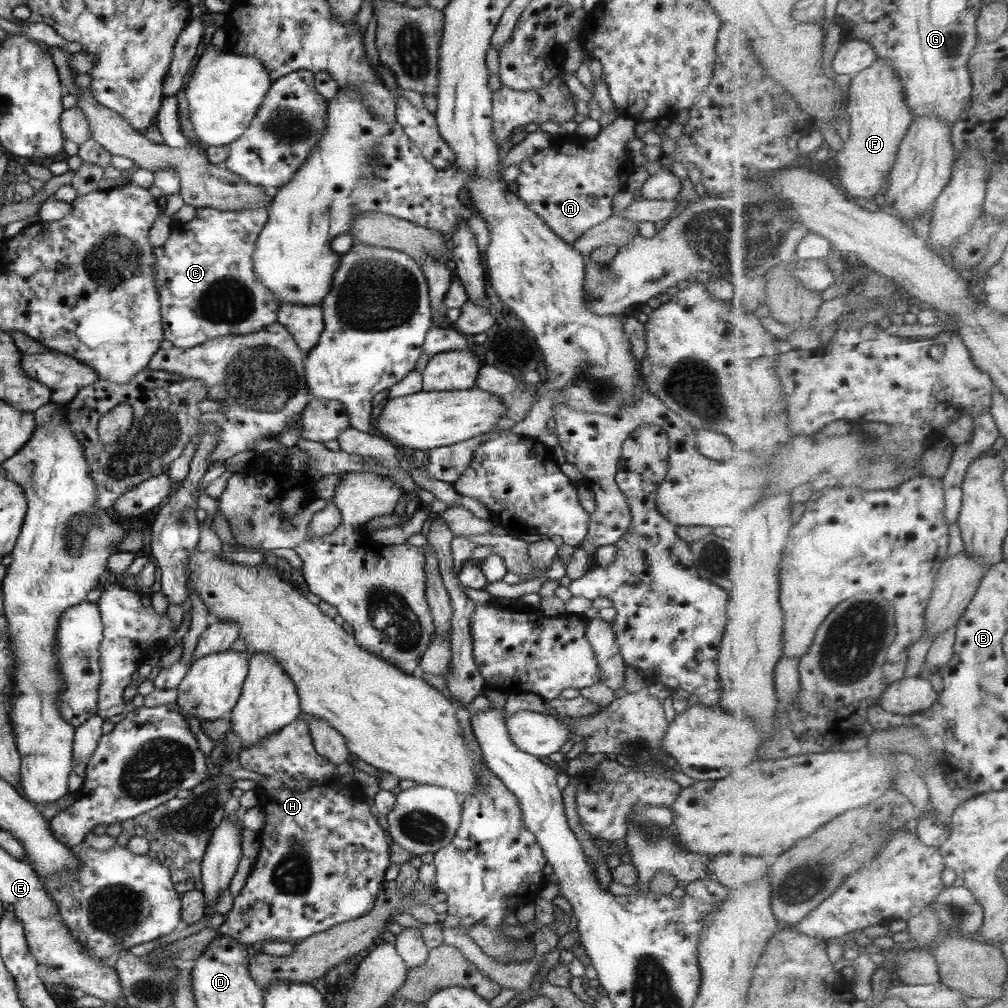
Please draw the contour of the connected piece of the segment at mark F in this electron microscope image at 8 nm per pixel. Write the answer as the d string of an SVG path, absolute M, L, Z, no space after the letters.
M882 57L872 67L867 68L858 76L851 77L853 83L850 89L850 101L848 113L851 116L851 138L846 142L846 147L836 156L836 162L840 167L840 180L843 189L848 196L865 202L867 200L879 199L886 184L886 176L890 172L889 179L892 179L892 170L898 162L898 154L901 146L909 135L910 129L915 121L912 106L906 102L906 88L902 77L896 72L896 67Z

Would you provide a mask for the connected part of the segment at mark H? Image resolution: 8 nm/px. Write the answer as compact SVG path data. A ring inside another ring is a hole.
M300 719L294 720L281 731L269 734L266 738L258 741L258 744L242 749L239 754L239 761L242 768L258 774L258 786L256 786L256 791L260 796L258 805L264 811L266 821L260 830L260 850L246 878L246 884L240 890L240 894L234 897L232 909L225 914L224 921L218 926L219 934L229 936L240 944L253 949L268 941L286 941L294 944L295 940L304 940L337 924L360 918L370 912L370 909L374 908L378 892L380 892L385 881L384 872L391 863L389 846L390 843L394 843L394 840L388 835L388 830L384 831L378 824L377 817L370 811L370 805L368 806L366 803L366 797L361 790L353 782L343 783L341 776L336 774L337 764L326 760L316 752L308 723Z

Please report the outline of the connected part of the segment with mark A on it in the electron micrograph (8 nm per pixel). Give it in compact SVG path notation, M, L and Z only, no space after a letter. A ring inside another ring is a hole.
M625 116L603 128L594 139L574 138L560 149L546 148L518 164L520 173L516 194L550 230L568 244L574 244L583 232L604 223L613 216L612 196L625 190L626 179L636 165L625 149L628 141L636 139L634 127L639 122Z

